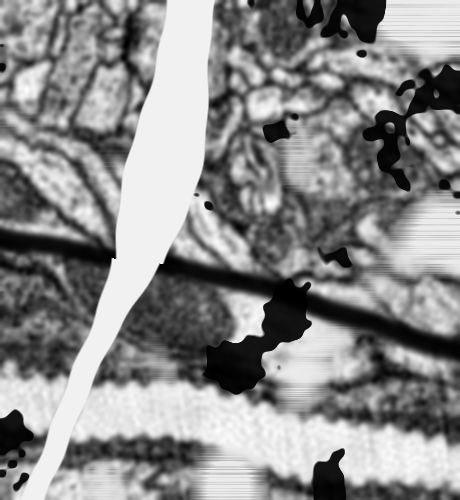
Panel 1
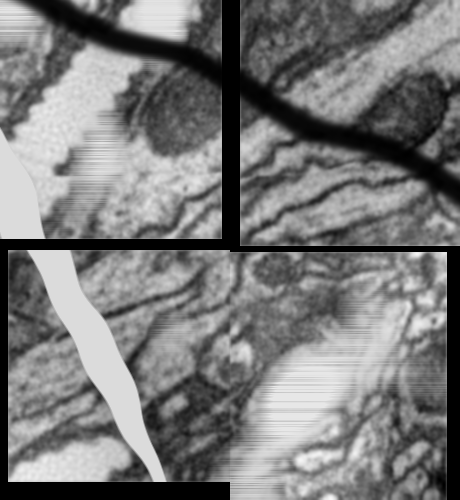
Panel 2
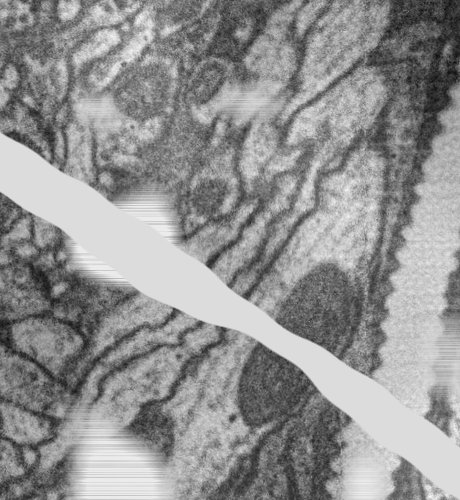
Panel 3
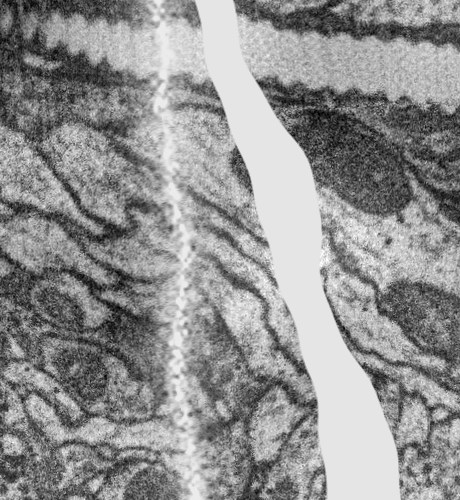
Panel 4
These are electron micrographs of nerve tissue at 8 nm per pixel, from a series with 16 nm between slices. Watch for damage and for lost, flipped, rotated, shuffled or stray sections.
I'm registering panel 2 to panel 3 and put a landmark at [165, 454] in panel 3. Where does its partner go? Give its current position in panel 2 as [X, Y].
[360, 118]

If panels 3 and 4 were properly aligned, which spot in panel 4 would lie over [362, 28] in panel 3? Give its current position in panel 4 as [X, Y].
[3, 147]

